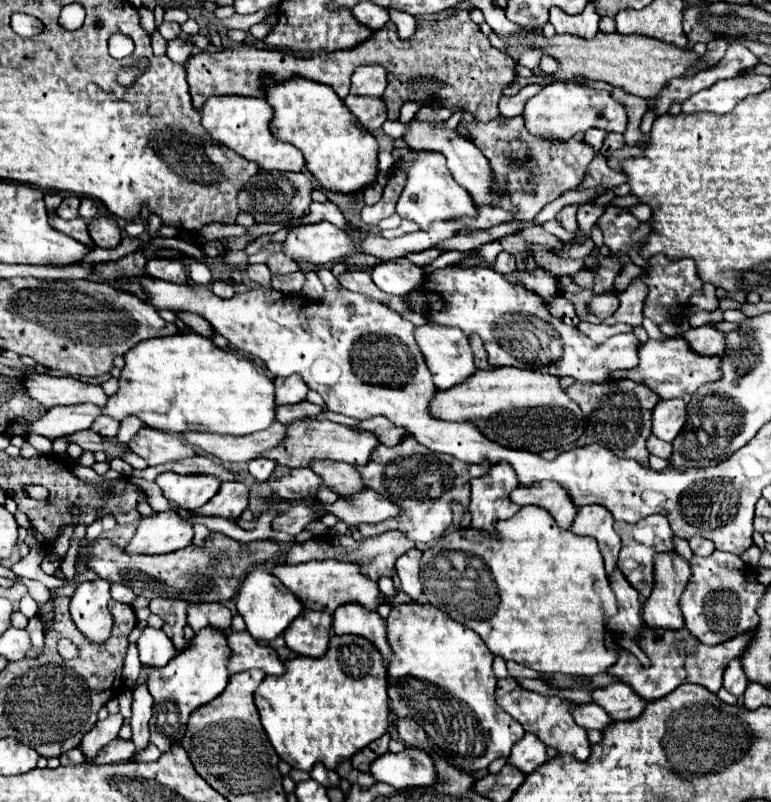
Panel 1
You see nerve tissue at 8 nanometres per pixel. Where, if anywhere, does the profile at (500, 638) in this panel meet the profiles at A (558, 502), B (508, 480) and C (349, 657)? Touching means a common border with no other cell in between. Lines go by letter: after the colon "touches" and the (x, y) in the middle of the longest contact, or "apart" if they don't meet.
A: touches (549, 514)
B: touches (494, 524)
C: apart

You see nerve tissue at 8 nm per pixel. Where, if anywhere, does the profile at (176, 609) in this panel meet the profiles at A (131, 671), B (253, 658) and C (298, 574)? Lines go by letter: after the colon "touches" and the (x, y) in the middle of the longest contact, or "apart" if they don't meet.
A: apart
B: apart
C: apart

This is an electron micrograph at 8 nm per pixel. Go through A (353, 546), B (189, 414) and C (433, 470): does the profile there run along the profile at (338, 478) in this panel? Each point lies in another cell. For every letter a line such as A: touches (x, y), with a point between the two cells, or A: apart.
A: apart
B: apart
C: touches (359, 476)

